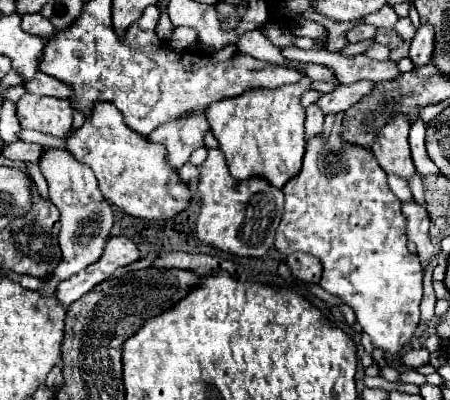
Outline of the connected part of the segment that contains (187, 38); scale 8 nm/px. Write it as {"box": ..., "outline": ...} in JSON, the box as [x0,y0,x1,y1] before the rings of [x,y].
{"box":[170,27,198,49],"outline":[[[176,27],[170,39],[170,47],[174,49],[186,49],[198,41],[198,33],[192,27]]]}

